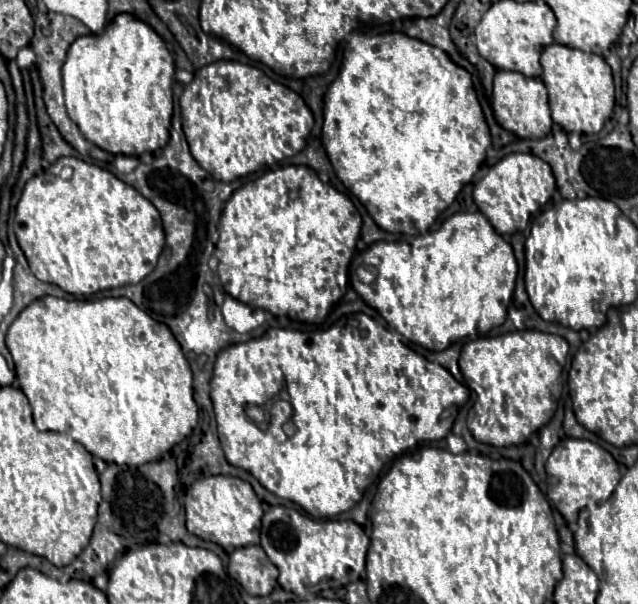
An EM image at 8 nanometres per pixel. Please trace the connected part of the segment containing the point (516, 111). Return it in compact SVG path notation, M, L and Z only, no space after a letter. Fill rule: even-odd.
M498 70L494 76L492 110L498 124L520 138L544 138L552 128L548 92L540 76L530 78L512 70Z

